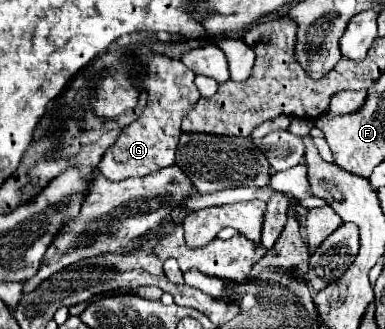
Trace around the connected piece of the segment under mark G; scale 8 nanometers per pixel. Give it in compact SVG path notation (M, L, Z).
M147 54L141 58L141 62L147 66L145 76L145 90L149 92L147 108L135 122L123 128L119 140L113 144L111 150L105 152L103 160L99 162L99 172L113 182L135 176L147 176L165 166L173 166L183 116L187 116L199 100L199 90L193 84L195 74L187 70L181 60L173 60L163 54Z

